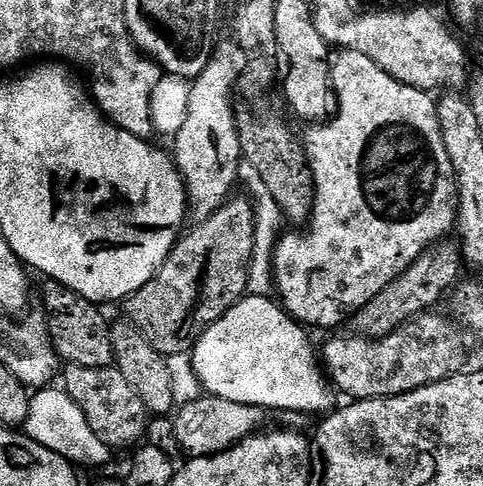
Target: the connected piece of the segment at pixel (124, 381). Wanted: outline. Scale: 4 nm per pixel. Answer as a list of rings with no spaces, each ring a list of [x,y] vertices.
[[[71,364],[65,372],[64,391],[70,395],[72,402],[76,402],[76,406],[80,406],[80,410],[84,410],[84,418],[88,418],[88,426],[96,430],[96,438],[100,438],[100,442],[107,444],[111,450],[133,449],[139,443],[137,440],[145,437],[148,427],[146,407],[144,402],[140,402],[140,394],[132,390],[128,378],[124,378],[118,368],[89,368]]]

